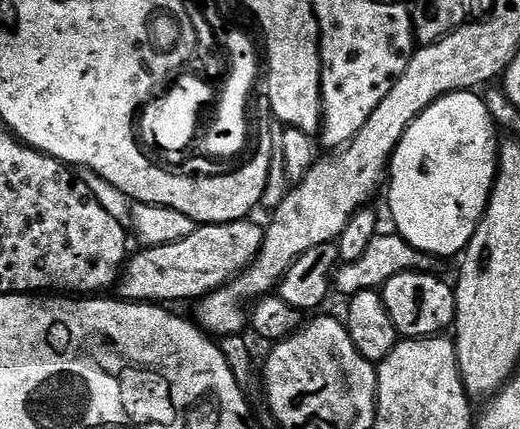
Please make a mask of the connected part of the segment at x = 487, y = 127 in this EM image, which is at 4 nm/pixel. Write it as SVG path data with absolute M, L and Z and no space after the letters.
M460 90L457 94L436 100L407 128L398 147L394 149L388 167L393 229L402 235L404 241L442 260L449 254L458 256L465 251L484 216L494 187L494 177L498 175L498 135L483 95L468 90Z

